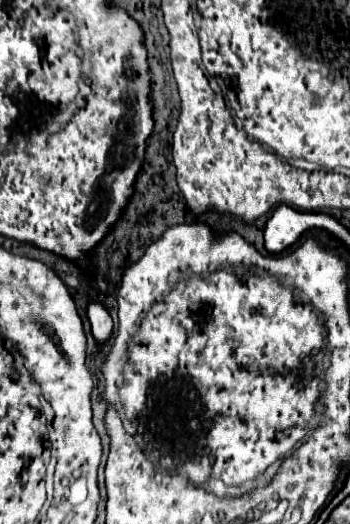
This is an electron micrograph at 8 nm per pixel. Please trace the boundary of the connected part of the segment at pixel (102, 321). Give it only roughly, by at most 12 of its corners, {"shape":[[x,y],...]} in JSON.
{"shape":[[90,302],[92,334],[98,346],[106,344],[114,326],[108,310]]}

